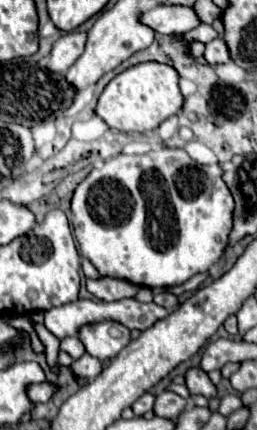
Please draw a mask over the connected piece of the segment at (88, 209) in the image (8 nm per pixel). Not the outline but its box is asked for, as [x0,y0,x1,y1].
[72,147,234,287]

